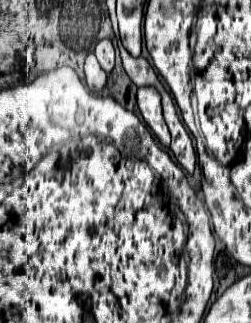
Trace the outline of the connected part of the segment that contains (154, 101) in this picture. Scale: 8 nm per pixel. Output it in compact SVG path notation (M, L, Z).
M139 87L139 91L137 91L137 107L139 107L139 111L141 111L147 127L167 147L171 143L171 135L167 133L167 125L163 121L159 91L155 87Z

